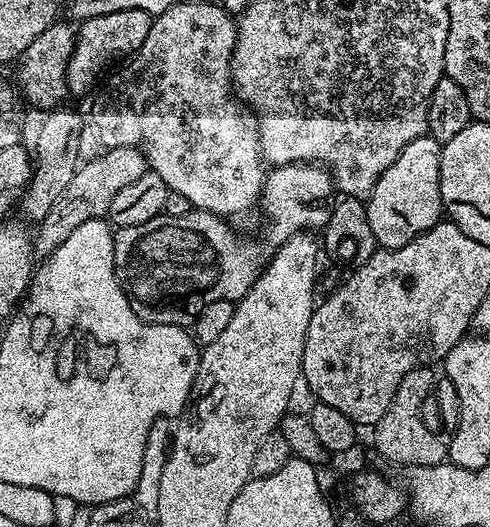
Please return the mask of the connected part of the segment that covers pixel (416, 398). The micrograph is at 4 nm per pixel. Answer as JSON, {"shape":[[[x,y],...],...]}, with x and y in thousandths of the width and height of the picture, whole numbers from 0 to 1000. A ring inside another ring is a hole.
{"shape":[[[855,693],[851,698],[831,704],[822,712],[822,727],[806,742],[798,757],[798,772],[773,795],[761,822],[761,844],[769,850],[769,860],[778,867],[788,867],[794,875],[804,875],[816,886],[837,882],[896,882],[912,867],[912,837],[898,820],[884,822],[880,808],[867,801],[867,791],[859,786],[859,774],[867,769],[867,759],[876,753],[876,744],[884,738],[892,715],[886,702],[873,693]]]}

